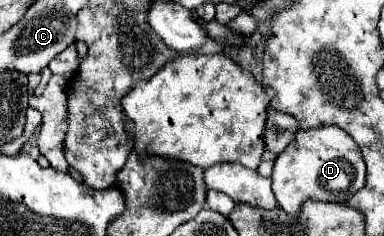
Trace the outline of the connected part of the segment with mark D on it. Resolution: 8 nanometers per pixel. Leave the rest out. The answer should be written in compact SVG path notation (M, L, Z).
M336 124L298 130L294 144L282 152L274 162L272 172L272 192L278 200L278 206L296 214L302 210L302 204L310 200L322 202L346 202L354 192L358 192L366 178L366 166L362 160L362 152L358 152L358 144L354 138L338 128Z

